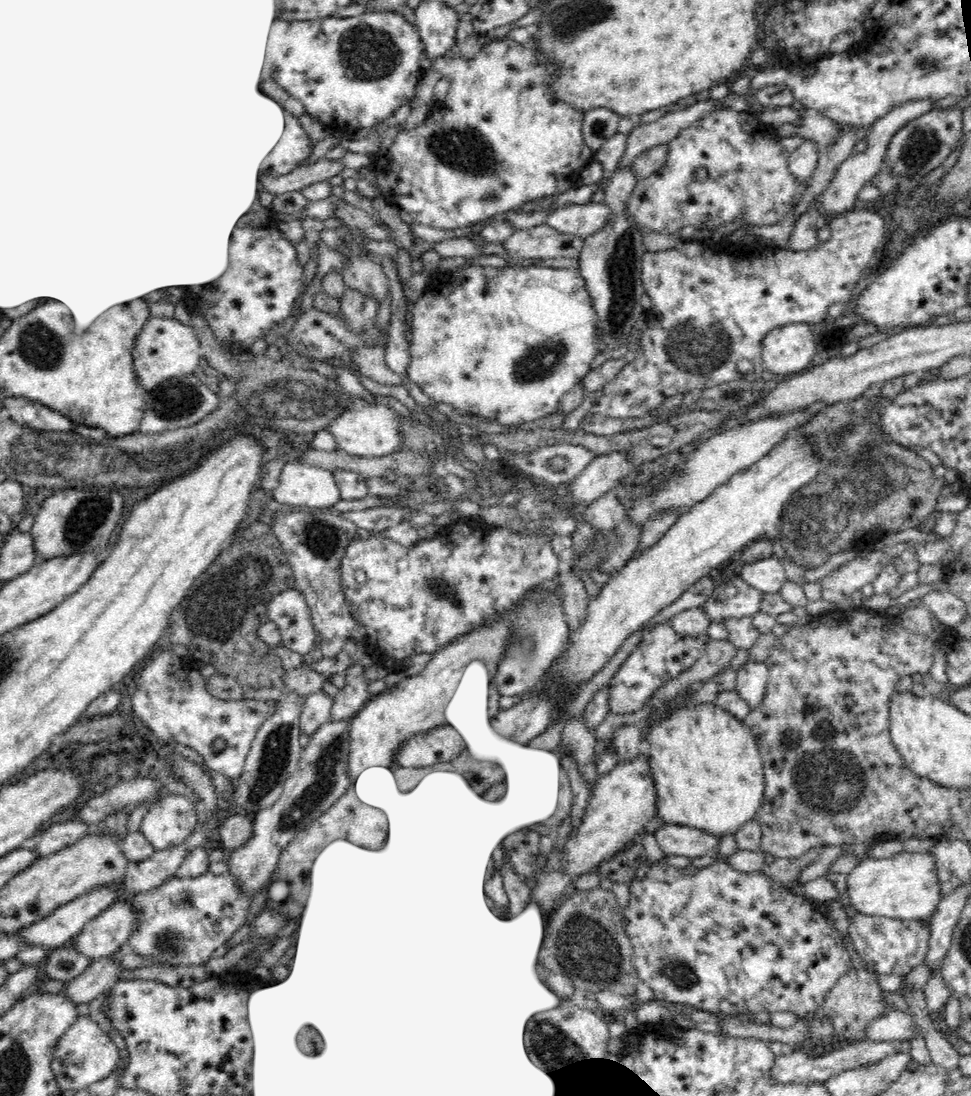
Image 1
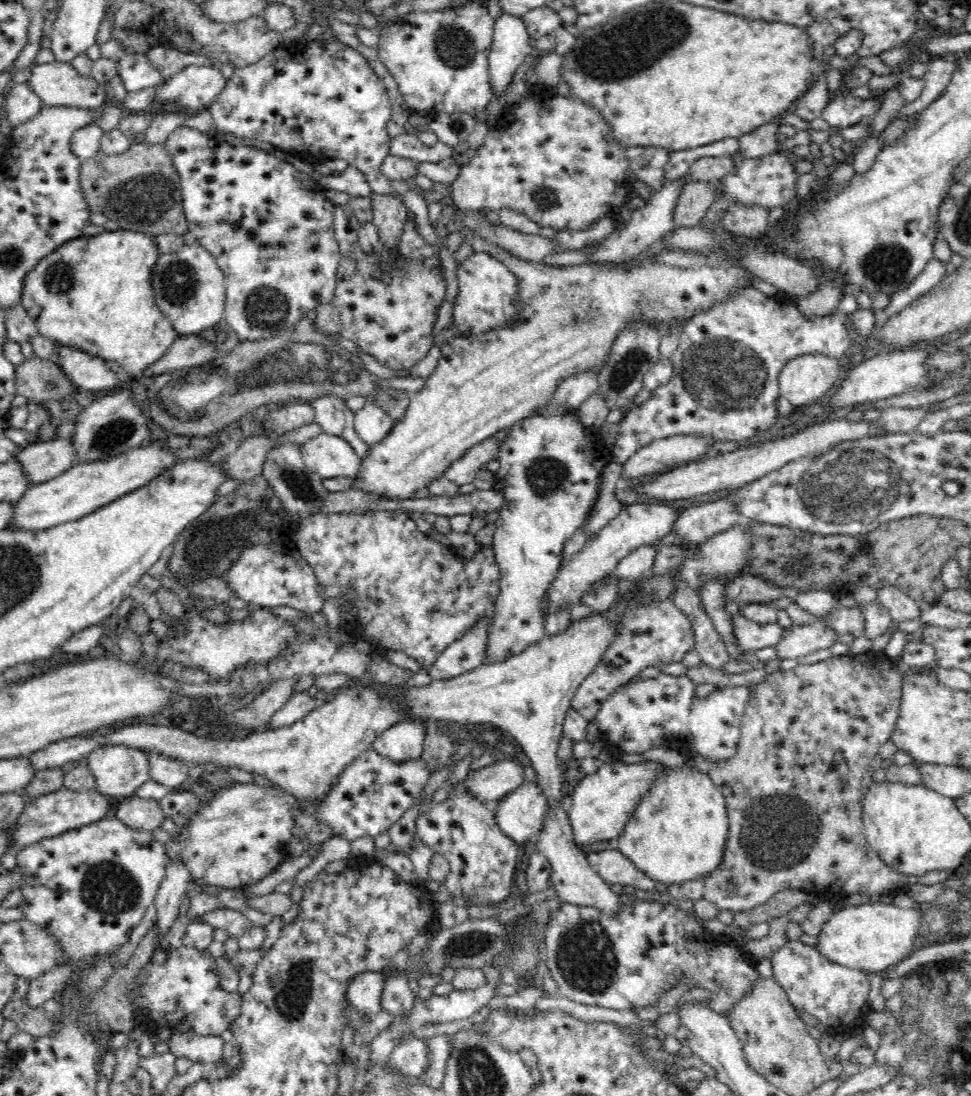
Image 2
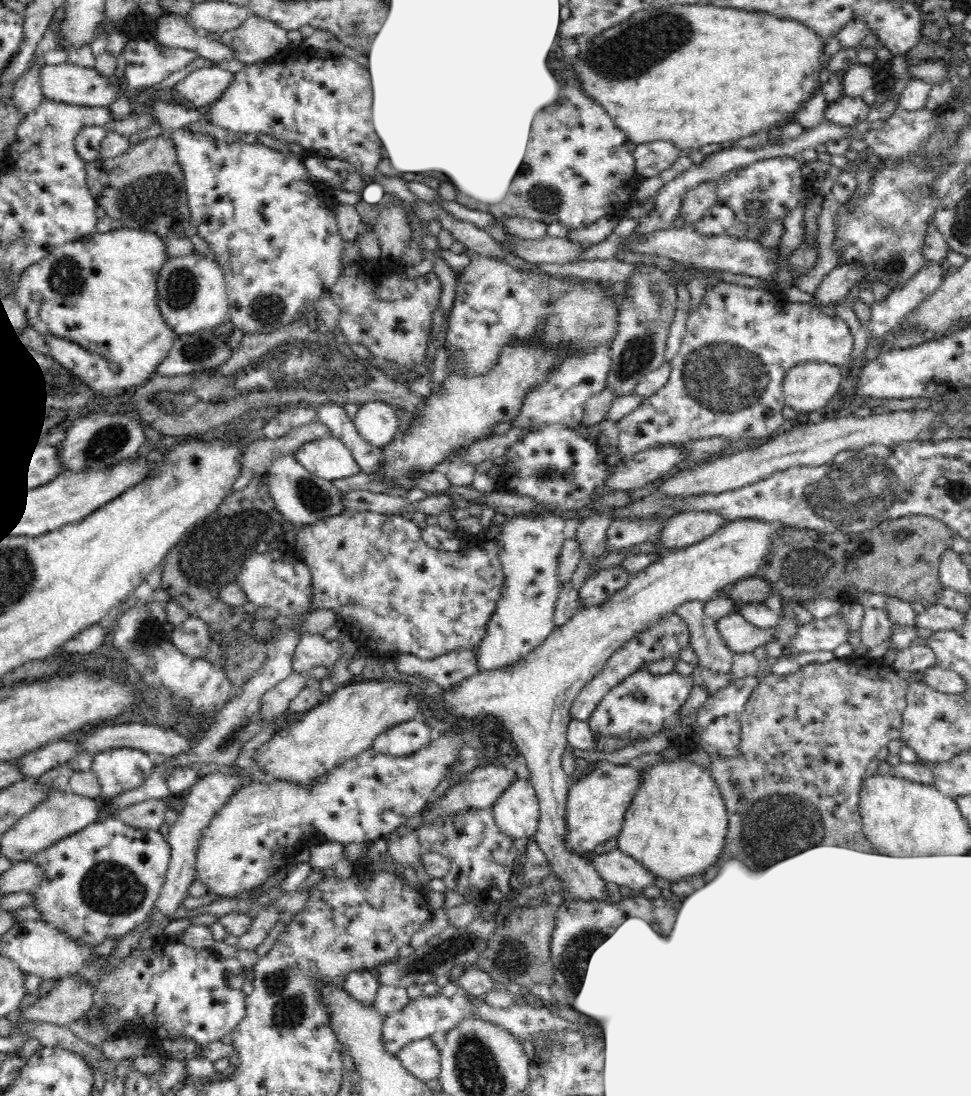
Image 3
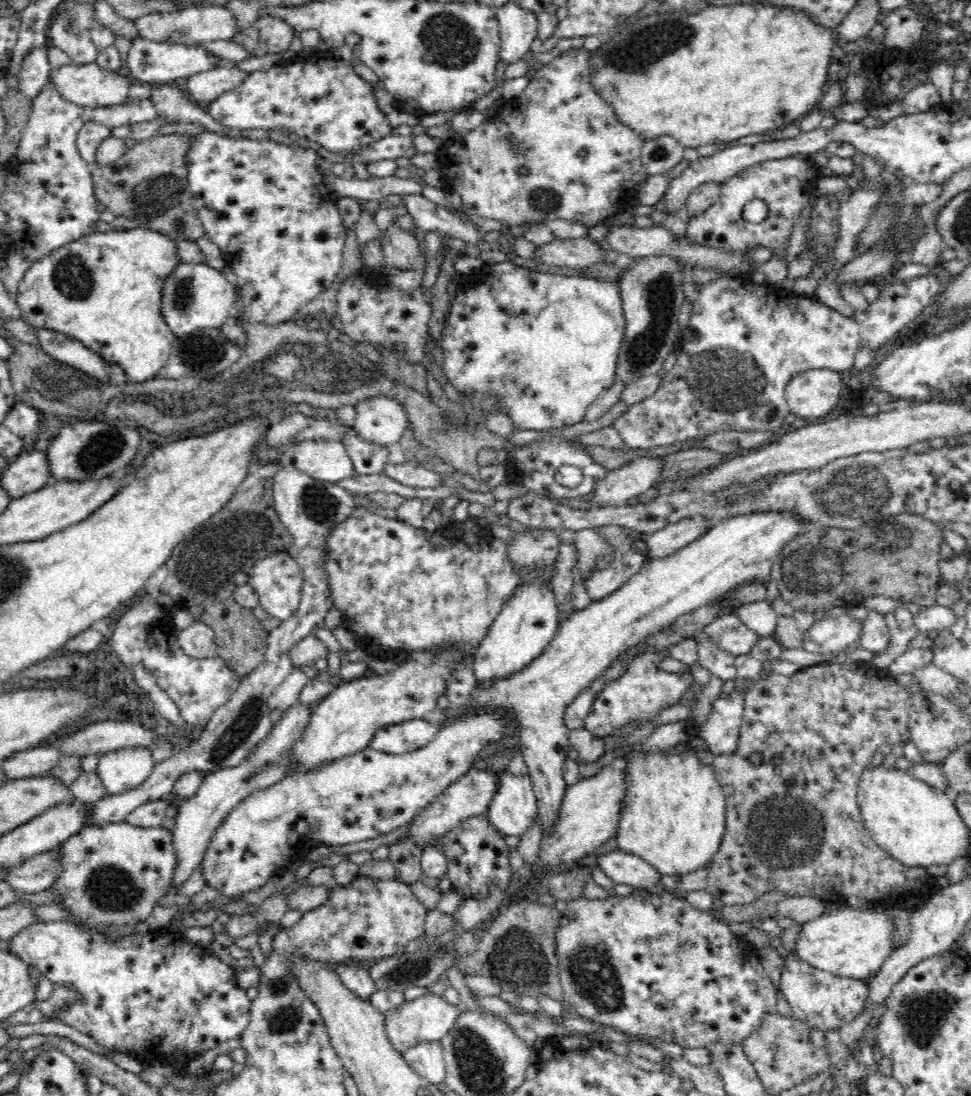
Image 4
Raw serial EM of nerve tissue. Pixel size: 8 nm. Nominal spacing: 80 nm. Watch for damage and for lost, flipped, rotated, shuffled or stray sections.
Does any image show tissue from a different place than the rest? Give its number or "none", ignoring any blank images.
none

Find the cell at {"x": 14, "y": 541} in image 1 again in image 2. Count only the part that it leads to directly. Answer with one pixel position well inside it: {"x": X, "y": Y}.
{"x": 43, "y": 461}

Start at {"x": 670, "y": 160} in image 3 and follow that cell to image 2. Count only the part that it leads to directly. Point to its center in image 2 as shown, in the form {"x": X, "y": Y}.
{"x": 648, "y": 163}

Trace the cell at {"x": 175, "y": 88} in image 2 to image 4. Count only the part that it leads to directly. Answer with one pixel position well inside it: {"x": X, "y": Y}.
{"x": 204, "y": 87}

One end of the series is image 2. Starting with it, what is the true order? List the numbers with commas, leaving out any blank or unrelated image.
2, 3, 4, 1

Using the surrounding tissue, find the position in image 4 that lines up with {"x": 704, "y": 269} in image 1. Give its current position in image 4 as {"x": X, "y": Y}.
{"x": 746, "y": 307}

